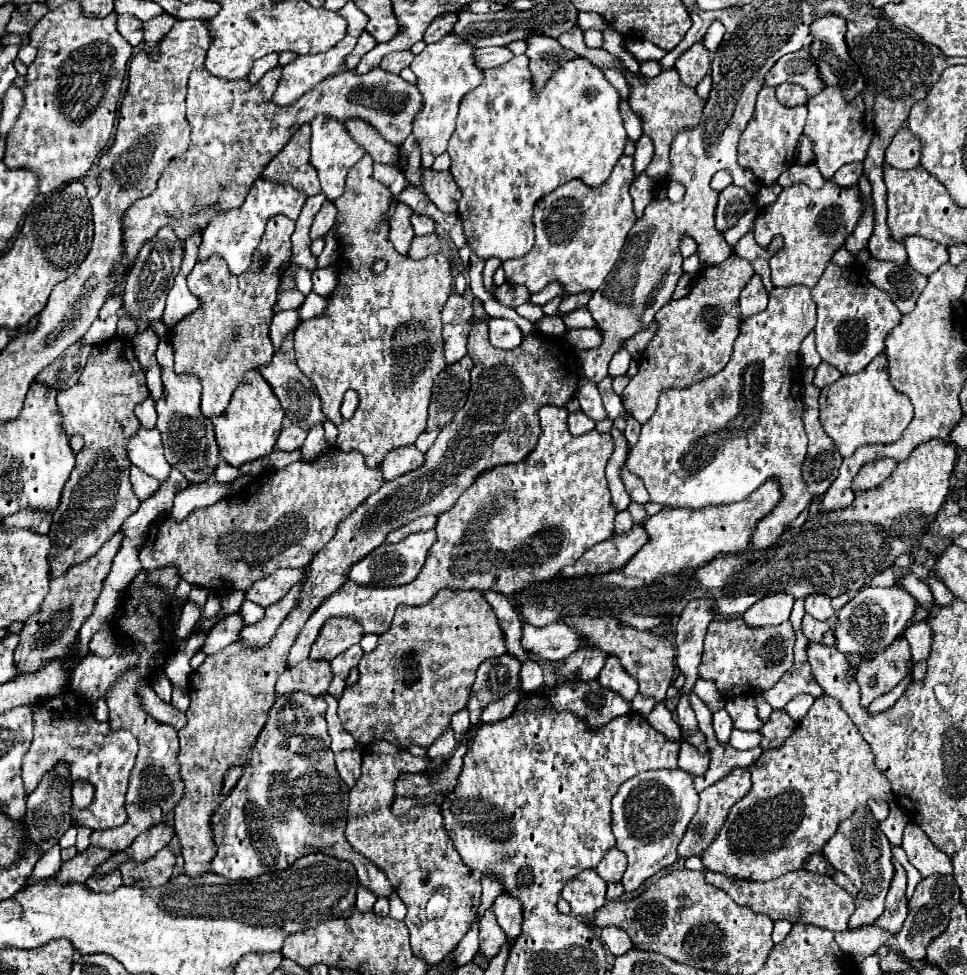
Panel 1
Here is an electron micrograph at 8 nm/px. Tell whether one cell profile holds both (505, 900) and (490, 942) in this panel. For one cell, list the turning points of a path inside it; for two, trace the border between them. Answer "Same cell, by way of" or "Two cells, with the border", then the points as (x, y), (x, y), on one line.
Two cells, with the border (491, 908), (493, 910), (493, 913), (495, 914), (499, 927), (501, 927), (501, 929), (504, 931), (504, 934), (507, 935), (509, 941)

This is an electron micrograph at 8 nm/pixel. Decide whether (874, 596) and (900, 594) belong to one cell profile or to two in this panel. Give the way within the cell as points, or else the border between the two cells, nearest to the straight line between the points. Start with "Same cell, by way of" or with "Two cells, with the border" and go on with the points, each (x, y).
Same cell, by way of (887, 596)

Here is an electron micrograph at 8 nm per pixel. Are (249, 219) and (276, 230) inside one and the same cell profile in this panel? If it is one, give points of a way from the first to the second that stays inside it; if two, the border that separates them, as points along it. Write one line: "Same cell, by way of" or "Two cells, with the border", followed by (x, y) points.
Two cells, with the border (240, 275), (251, 266), (253, 253), (255, 253), (260, 245), (267, 223), (275, 215), (283, 214), (288, 218), (296, 220)

